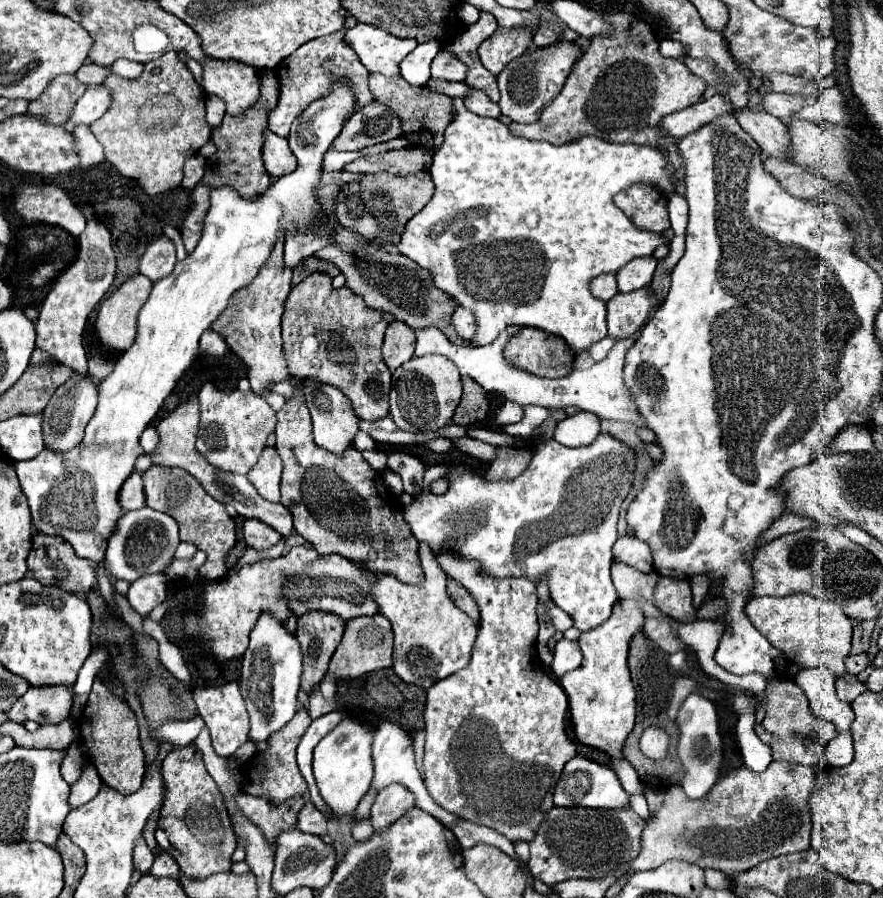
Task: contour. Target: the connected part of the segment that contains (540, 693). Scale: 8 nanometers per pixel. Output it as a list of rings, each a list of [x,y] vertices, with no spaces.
[[[435,553],[437,563],[443,567],[443,571],[455,579],[457,583],[461,583],[477,601],[479,609],[481,609],[481,629],[473,647],[473,657],[471,663],[449,675],[447,679],[437,681],[435,685],[431,685],[427,689],[427,703],[425,703],[425,733],[427,733],[427,743],[425,743],[425,787],[429,791],[429,795],[433,797],[433,801],[437,805],[441,805],[443,809],[447,809],[449,813],[471,821],[471,823],[479,823],[485,825],[489,829],[495,829],[497,833],[505,835],[507,839],[511,839],[513,843],[517,841],[531,841],[541,825],[541,821],[545,819],[545,813],[549,813],[549,809],[553,807],[553,789],[557,785],[557,779],[561,775],[561,769],[565,767],[565,763],[575,757],[575,745],[573,741],[565,735],[565,711],[567,711],[567,697],[561,689],[561,685],[551,679],[545,669],[537,663],[539,655],[535,649],[535,639],[537,639],[537,631],[539,631],[539,623],[537,623],[537,615],[535,615],[535,607],[537,607],[537,591],[535,591],[535,583],[527,581],[527,577],[503,577],[499,581],[495,581],[495,577],[483,577],[483,569],[479,569],[479,561],[463,561],[463,557],[455,557],[455,553]]]

